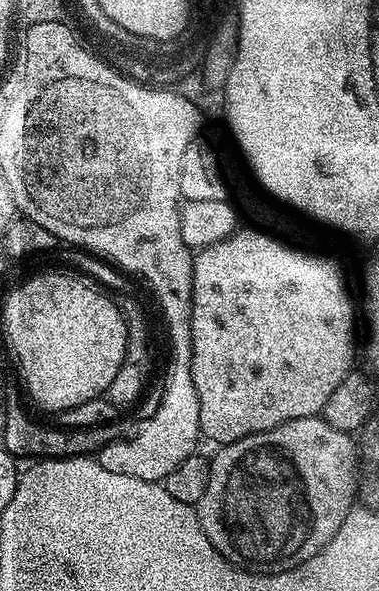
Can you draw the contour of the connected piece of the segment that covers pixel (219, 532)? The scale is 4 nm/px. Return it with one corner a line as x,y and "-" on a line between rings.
319,416
287,420
267,432
226,442
218,450
208,463
206,490
195,509
207,540
240,570
278,574
311,560
349,514
355,498
355,446
346,431
331,428

